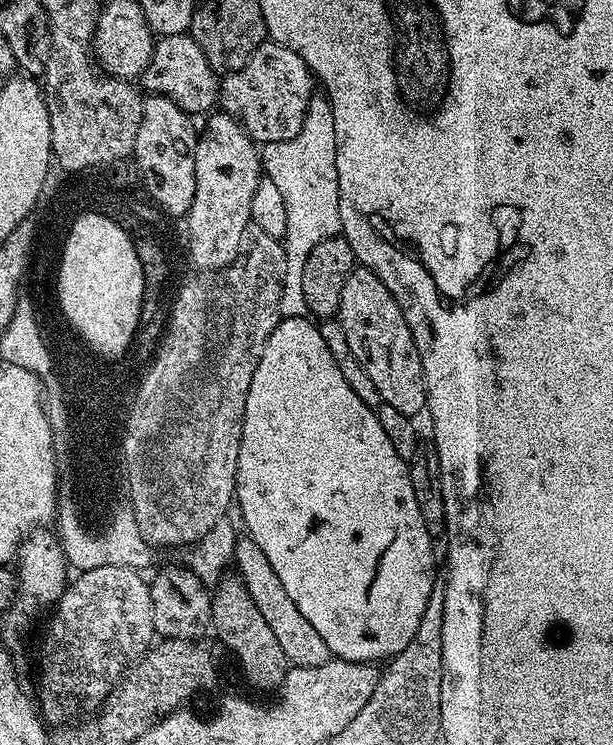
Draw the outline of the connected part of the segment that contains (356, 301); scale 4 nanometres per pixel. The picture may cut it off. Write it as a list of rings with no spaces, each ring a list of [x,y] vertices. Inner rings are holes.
[[[363,266],[353,267],[346,286],[342,286],[339,320],[339,331],[352,351],[352,360],[364,367],[367,383],[377,387],[381,401],[411,418],[415,412],[423,413],[426,393],[420,355],[394,294],[390,294],[378,274]]]

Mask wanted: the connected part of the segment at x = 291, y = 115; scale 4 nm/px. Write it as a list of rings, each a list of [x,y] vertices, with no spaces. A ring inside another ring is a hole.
[[[265,42],[250,62],[237,72],[229,72],[220,85],[219,103],[223,111],[243,124],[257,145],[276,146],[281,140],[295,140],[304,128],[308,103],[312,100],[314,77],[306,62],[294,50],[275,42]]]

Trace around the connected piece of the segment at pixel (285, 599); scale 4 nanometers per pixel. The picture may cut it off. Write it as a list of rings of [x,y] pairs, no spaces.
[[[247,538],[237,539],[234,557],[234,567],[249,591],[250,598],[258,606],[259,613],[266,618],[266,623],[271,627],[271,631],[278,638],[279,645],[282,646],[283,653],[286,654],[289,665],[297,668],[309,668],[310,666],[322,666],[330,659],[330,653],[326,642],[322,642],[322,634],[310,626],[307,618],[294,606],[290,599],[290,594],[286,594],[286,589],[282,582],[278,582],[278,574],[274,574],[274,566],[270,566],[270,558],[262,550],[258,550],[258,542]]]

